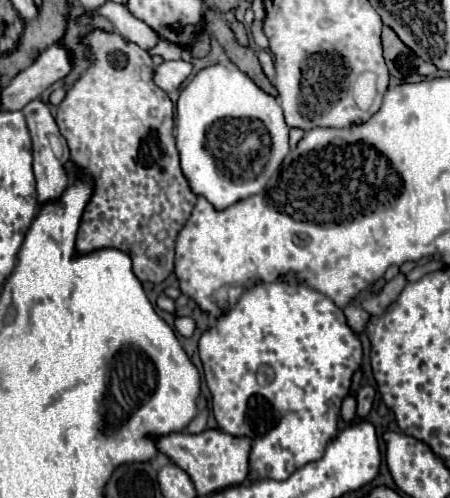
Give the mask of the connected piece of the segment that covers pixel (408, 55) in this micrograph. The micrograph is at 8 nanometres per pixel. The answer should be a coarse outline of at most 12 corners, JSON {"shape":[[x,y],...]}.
{"shape":[[388,28],[382,48],[388,72],[396,80],[414,74],[414,52]]}

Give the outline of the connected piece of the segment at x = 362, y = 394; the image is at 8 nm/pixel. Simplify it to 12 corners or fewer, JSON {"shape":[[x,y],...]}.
{"shape":[[360,386],[356,392],[356,416],[366,418],[372,408],[374,388]]}

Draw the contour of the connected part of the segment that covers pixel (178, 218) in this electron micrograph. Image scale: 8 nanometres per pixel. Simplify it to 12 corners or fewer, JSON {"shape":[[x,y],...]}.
{"shape":[[118,32],[56,124],[94,184],[76,252],[174,270],[196,194],[152,56]]}

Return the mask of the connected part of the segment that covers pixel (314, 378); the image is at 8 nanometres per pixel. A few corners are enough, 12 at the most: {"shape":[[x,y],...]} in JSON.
{"shape":[[248,288],[200,338],[220,430],[286,480],[362,344],[328,296]]}

